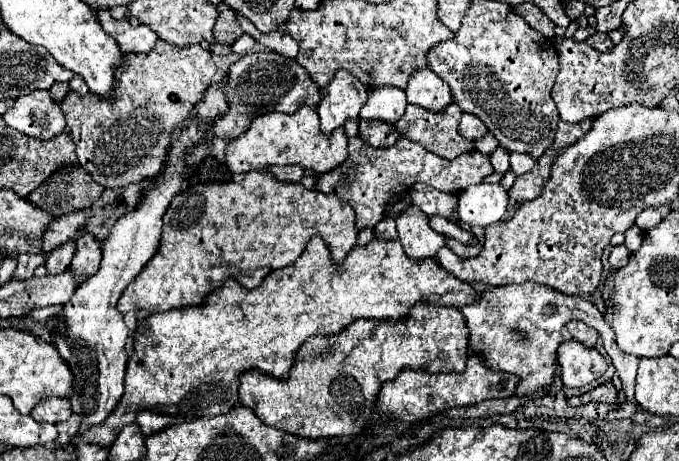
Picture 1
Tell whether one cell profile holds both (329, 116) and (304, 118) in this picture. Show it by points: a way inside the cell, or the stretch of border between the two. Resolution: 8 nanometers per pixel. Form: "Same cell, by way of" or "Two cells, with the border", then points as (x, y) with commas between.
Two cells, with the border (316, 109), (316, 112), (319, 116), (320, 130), (324, 134), (330, 135), (336, 128), (343, 127)

